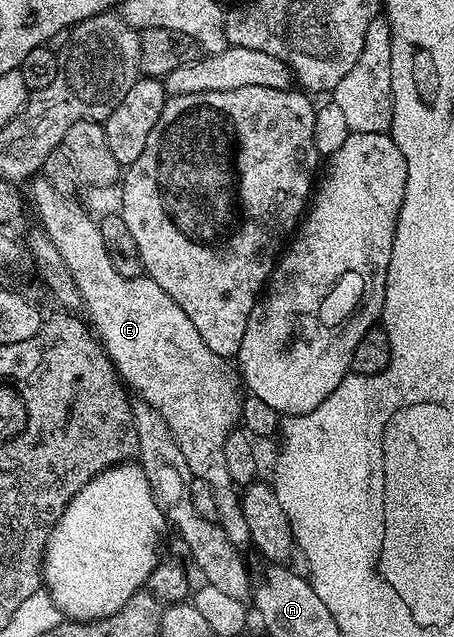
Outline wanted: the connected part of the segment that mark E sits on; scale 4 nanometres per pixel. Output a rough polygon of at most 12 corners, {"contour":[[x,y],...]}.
{"contour":[[42,174],[27,195],[116,375],[251,545],[226,438],[239,371]]}

